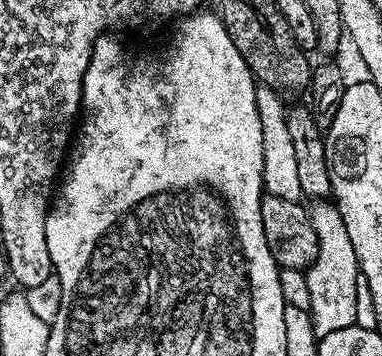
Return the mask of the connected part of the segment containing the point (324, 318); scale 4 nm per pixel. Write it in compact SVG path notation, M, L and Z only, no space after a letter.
M317 201L312 204L309 212L319 239L317 259L306 273L301 269L280 269L279 278L281 295L287 300L287 304L298 309L304 308L303 292L307 289L307 310L311 315L316 338L321 338L355 324L357 283L361 274L349 231L345 228L345 221L341 218L339 209L332 202Z

